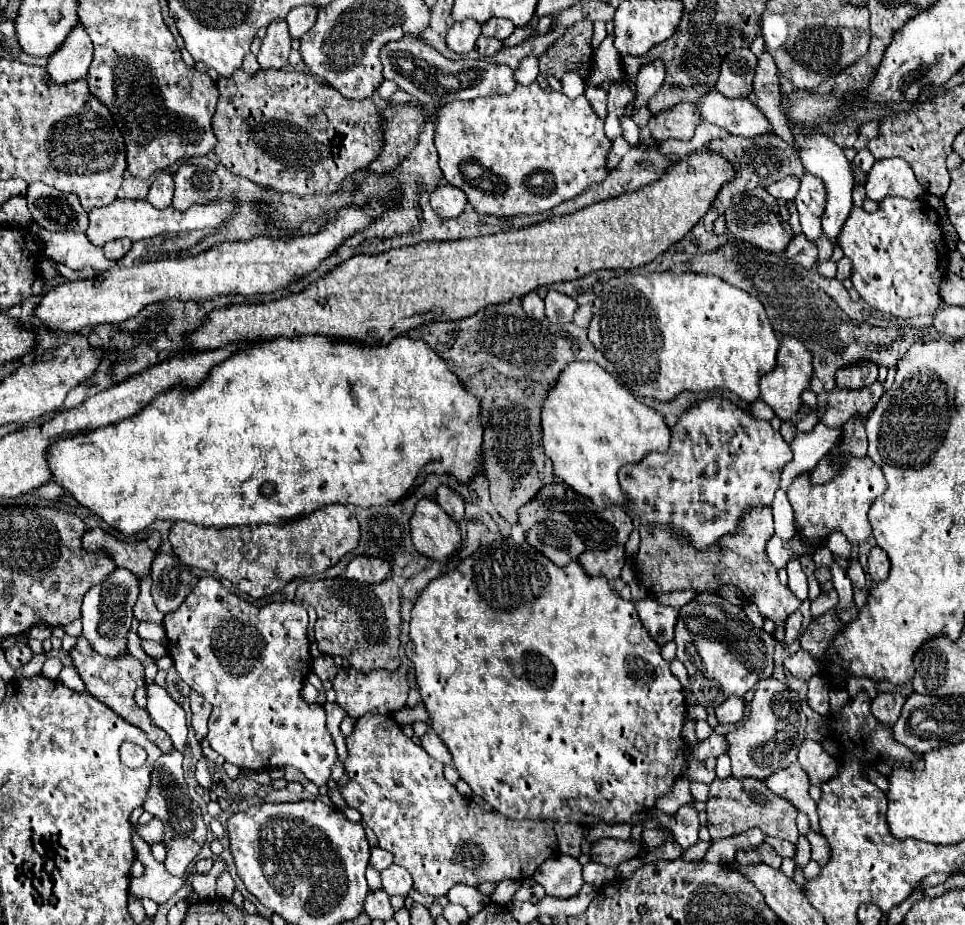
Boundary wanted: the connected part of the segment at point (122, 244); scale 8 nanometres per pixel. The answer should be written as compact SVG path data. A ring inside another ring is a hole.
M124 239L124 241L110 241L110 243L104 245L104 255L108 259L112 259L112 261L118 261L120 257L124 257L130 251L130 247L132 247L132 243L128 239Z

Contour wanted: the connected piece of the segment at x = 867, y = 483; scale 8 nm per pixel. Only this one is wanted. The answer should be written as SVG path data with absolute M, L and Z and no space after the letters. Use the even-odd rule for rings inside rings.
M842 437L836 447L826 455L826 459L834 459L838 463L838 473L822 485L812 485L810 471L798 475L788 487L786 495L790 505L794 507L794 523L796 535L808 543L810 547L824 547L832 533L842 533L850 545L862 545L872 537L872 527L868 521L868 509L876 497L886 491L886 481L874 461L868 457L854 457L842 453Z

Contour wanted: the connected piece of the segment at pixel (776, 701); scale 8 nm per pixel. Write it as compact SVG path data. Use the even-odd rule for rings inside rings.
M776 677L758 681L748 707L750 715L726 733L726 753L732 759L732 777L756 777L764 781L764 777L770 777L776 769L784 769L796 761L798 747L806 737L806 715L802 713L798 691L790 689Z

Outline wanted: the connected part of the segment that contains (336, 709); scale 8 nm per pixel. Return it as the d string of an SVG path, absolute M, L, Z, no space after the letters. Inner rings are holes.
M324 703L324 711L328 715L328 731L332 733L332 737L336 741L338 759L344 763L348 757L348 749L346 749L346 739L340 733L340 721L346 717L346 711L338 703Z

